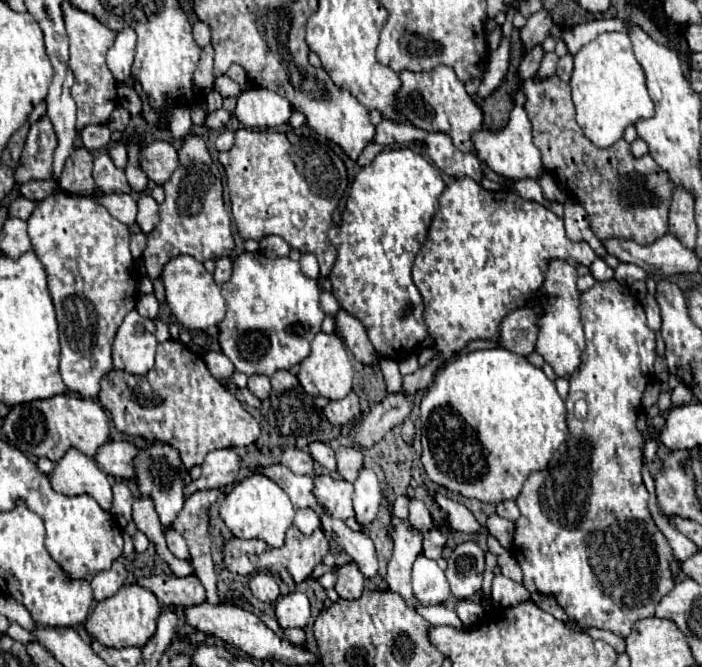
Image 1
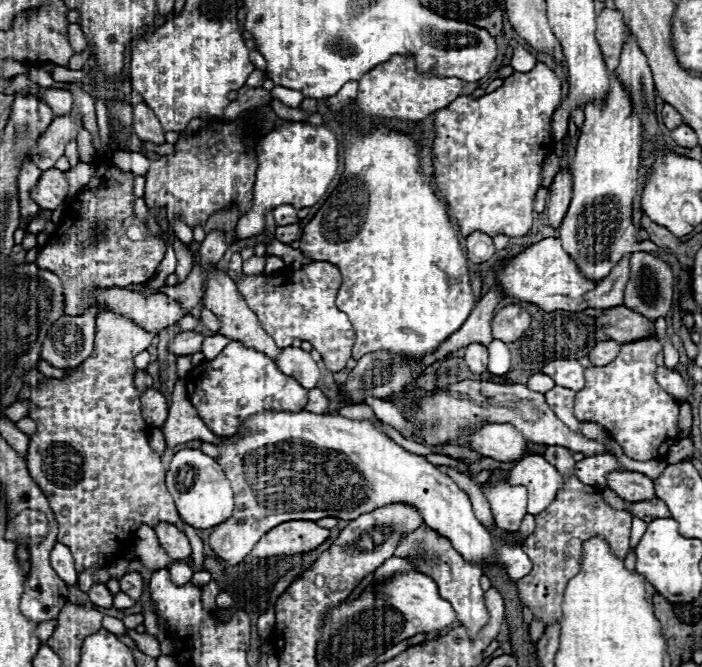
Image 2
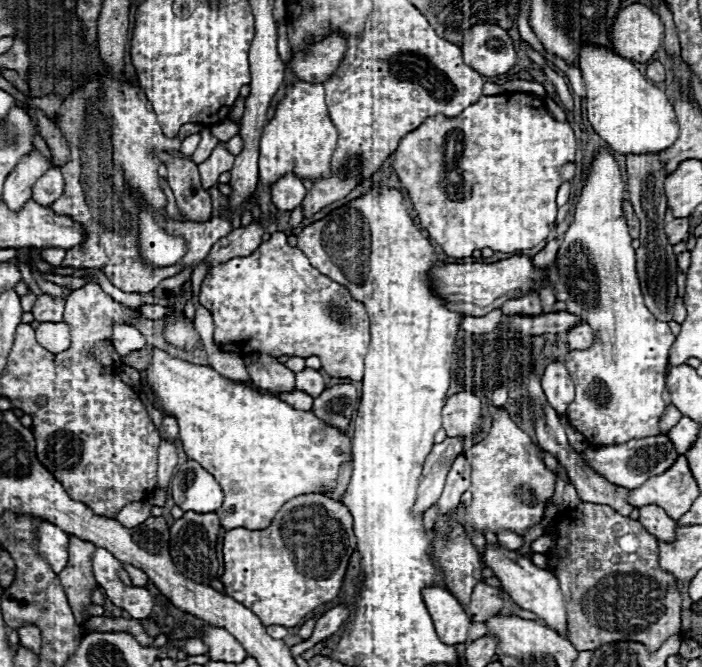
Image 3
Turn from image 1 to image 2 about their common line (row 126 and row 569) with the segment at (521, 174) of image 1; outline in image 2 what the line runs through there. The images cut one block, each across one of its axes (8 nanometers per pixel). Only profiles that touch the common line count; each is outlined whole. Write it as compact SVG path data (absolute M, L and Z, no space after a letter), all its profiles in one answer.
M264 410L244 420L236 434L224 436L220 440L222 440L218 444L220 456L216 460L220 462L226 478L232 482L236 494L236 508L228 518L228 522L214 526L210 534L210 546L226 566L240 564L252 552L256 542L280 522L320 520L326 516L354 520L368 510L394 502L404 502L404 504L412 504L422 514L426 526L446 536L452 542L452 546L464 556L466 562L478 566L500 564L504 566L506 574L512 580L520 580L532 570L532 562L522 552L522 548L496 540L476 520L468 494L460 490L450 476L442 474L434 464L426 462L424 456L406 452L402 446L392 442L370 422L358 422L338 414L314 414L306 410L300 412Z

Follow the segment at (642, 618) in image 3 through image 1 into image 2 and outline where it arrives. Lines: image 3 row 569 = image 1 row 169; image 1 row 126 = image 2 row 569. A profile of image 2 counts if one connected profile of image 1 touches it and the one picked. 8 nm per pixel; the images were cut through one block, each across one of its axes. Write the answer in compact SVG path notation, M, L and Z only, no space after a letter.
M548 446L544 458L556 466L560 474L566 476L564 490L558 492L556 500L548 506L546 512L536 516L536 530L530 534L522 550L530 556L534 568L528 576L518 580L518 596L524 606L528 606L534 614L536 620L540 620L546 626L558 624L562 620L562 600L564 600L564 590L566 584L572 576L580 572L580 560L582 560L582 544L590 538L604 538L610 544L610 550L624 560L628 550L630 550L630 524L632 524L632 514L626 510L614 510L610 504L606 504L602 490L598 492L592 486L582 484L578 478L574 478L574 458L572 452L560 446Z

